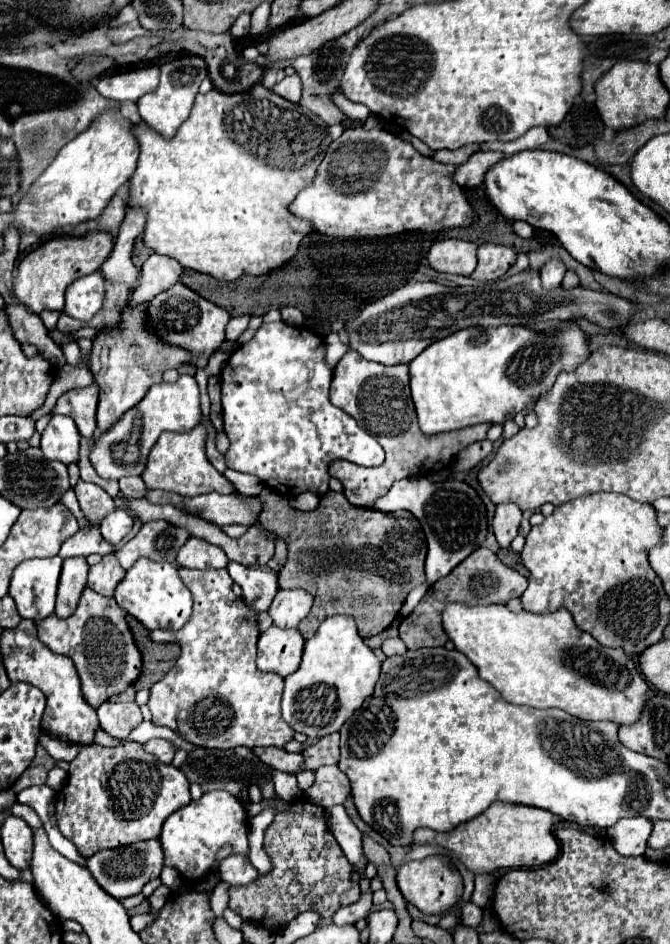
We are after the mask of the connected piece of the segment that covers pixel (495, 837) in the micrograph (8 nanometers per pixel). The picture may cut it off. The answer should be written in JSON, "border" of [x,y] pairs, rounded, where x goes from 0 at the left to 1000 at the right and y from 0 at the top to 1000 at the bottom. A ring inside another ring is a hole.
{"border":[[[736,851],[724,861],[700,868],[697,872],[682,874],[670,882],[652,882],[646,878],[622,878],[616,895],[658,895],[676,901],[688,914],[706,925],[733,925],[739,921],[796,921],[813,914],[822,914],[834,904],[834,893],[825,885],[828,874],[837,868],[813,857],[784,855],[784,853],[760,853],[760,851]]]}

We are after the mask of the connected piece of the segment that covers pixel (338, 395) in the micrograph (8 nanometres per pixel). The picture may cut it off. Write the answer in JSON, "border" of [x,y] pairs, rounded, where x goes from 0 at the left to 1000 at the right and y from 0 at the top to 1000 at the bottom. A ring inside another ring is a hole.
{"border":[[[524,370],[506,380],[497,393],[491,423],[500,431],[524,440],[533,450],[545,454],[554,463],[560,463],[575,476],[575,488],[566,495],[542,497],[521,488],[497,488],[491,493],[494,505],[512,512],[515,526],[524,531],[524,535],[533,537],[554,535],[560,529],[572,526],[596,507],[616,503],[646,503],[652,499],[667,497],[685,478],[691,478],[703,469],[721,467],[730,454],[730,450],[706,450],[673,459],[631,461],[622,450],[622,438],[610,416],[610,387],[578,389],[554,385]]]}

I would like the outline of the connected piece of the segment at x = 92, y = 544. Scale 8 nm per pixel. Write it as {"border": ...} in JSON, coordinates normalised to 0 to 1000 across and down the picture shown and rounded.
{"border":[[[133,560],[130,565],[112,565],[106,571],[100,571],[94,577],[91,577],[91,592],[100,592],[100,590],[112,590],[112,588],[121,588],[121,590],[130,590],[136,586],[148,586],[148,588],[160,588],[160,586],[169,586],[169,577],[154,573],[148,560]]]}

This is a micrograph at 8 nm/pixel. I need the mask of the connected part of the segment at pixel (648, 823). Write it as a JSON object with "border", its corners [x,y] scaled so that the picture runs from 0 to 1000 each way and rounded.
{"border":[[[942,865],[942,868],[927,868],[915,876],[906,878],[906,885],[915,893],[915,897],[927,906],[960,906],[966,899],[966,889],[972,885],[975,870],[966,865]]]}

